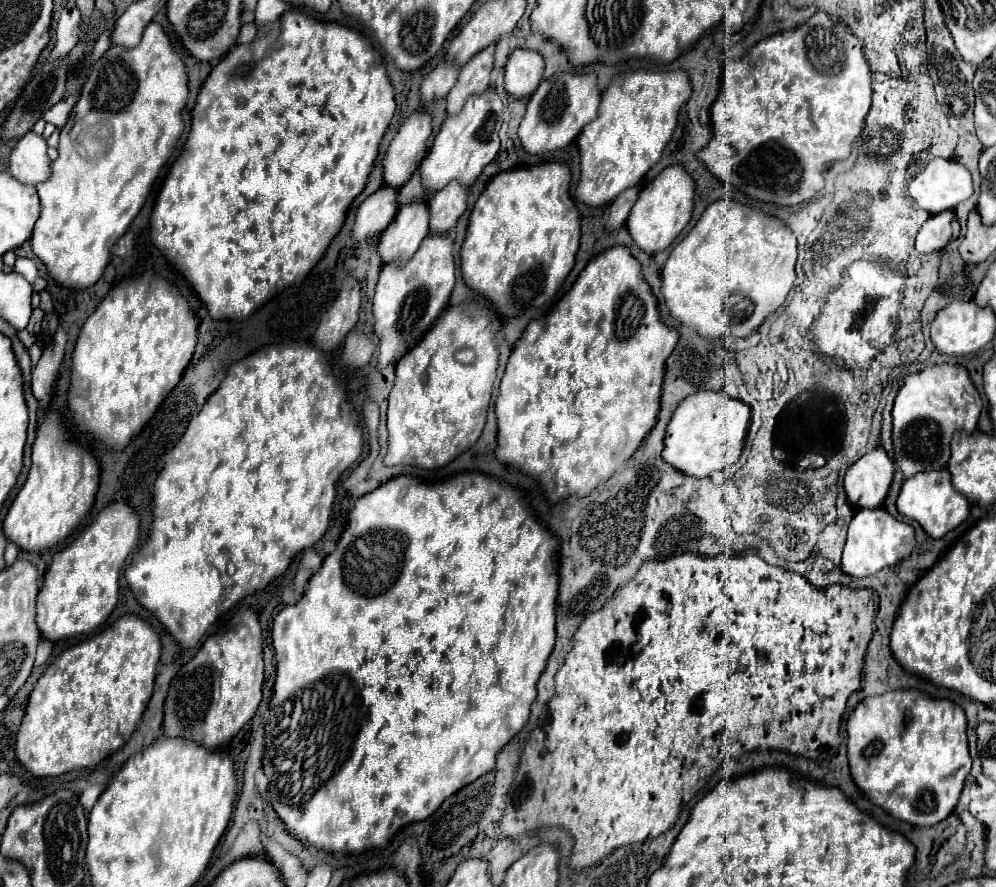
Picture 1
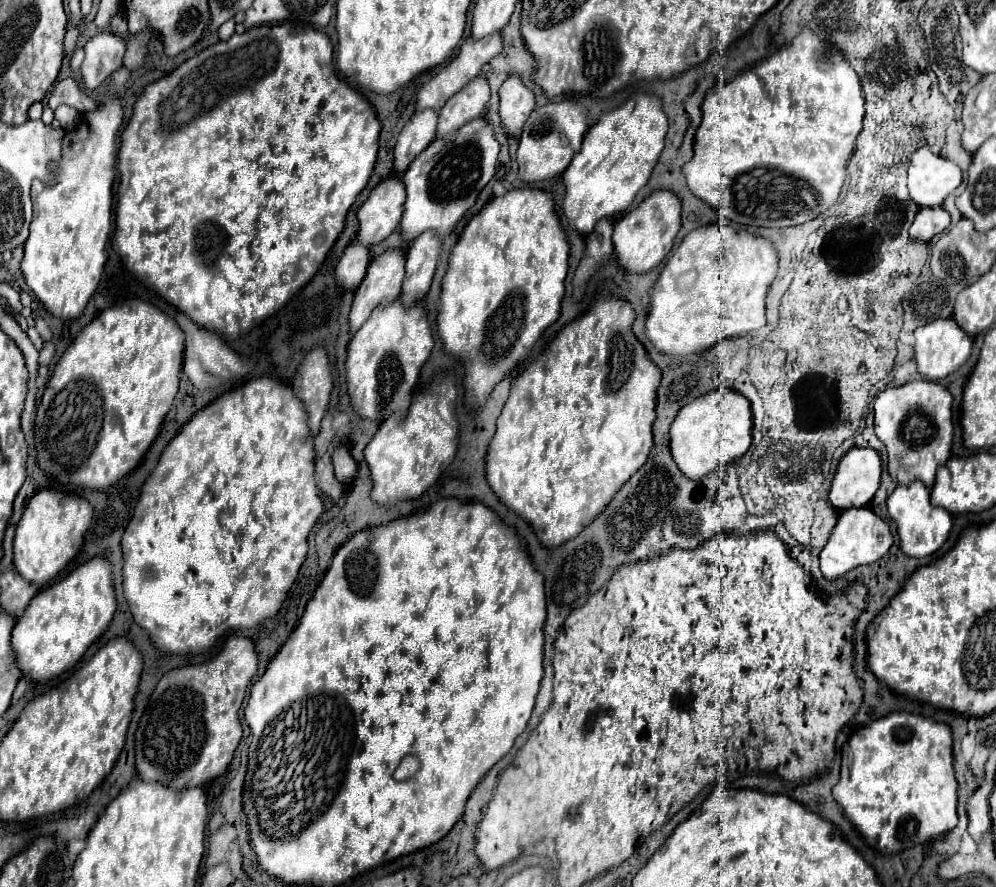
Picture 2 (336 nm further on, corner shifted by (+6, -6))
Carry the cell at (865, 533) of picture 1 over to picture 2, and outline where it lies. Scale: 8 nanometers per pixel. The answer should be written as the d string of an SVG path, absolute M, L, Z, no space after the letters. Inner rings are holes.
M853 507L839 515L839 521L831 531L829 541L821 551L821 573L829 581L839 579L859 565L871 565L879 561L889 551L891 545L893 545L893 533L889 523L877 517L869 507L859 507L859 509Z

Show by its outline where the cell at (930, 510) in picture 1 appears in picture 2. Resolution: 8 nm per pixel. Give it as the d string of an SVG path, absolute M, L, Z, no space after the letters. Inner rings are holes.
M913 481L909 485L899 485L891 497L887 499L889 517L897 525L897 533L901 539L901 551L911 557L927 557L935 553L951 531L951 515L943 507L933 507L929 499L929 489L921 481Z

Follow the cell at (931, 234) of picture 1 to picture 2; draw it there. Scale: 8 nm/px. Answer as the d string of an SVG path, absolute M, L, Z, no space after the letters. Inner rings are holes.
M941 207L921 209L909 229L909 237L913 241L931 241L935 235L943 233L949 225L949 213Z

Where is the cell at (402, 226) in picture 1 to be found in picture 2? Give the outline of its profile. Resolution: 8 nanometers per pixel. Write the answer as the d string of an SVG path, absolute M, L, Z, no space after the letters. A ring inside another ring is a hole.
M387 249L379 257L371 261L367 267L367 275L355 291L349 323L351 335L355 335L357 327L365 323L377 303L385 303L385 299L393 299L401 293L405 277L405 251Z

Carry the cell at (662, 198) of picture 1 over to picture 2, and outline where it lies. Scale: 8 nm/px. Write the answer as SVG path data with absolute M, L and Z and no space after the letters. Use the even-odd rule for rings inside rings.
M667 189L653 191L645 201L639 203L639 207L629 211L615 223L613 231L615 255L629 273L647 273L667 257L679 229L681 229L681 201L677 199L677 195Z

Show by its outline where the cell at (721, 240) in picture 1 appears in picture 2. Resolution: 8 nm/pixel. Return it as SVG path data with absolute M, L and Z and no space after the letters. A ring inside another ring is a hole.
M713 223L707 227L697 227L681 241L679 249L669 257L659 279L649 291L651 311L645 325L649 341L655 345L657 351L665 355L685 357L691 353L705 351L727 337L761 329L765 325L765 295L777 271L779 255L771 241L757 235L749 235L745 231L737 233L729 225Z

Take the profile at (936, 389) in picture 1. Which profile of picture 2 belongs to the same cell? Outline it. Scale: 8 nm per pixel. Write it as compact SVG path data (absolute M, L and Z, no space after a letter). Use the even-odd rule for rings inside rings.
M909 381L901 387L885 389L875 401L875 435L885 443L889 453L889 475L897 485L909 485L913 481L923 481L927 487L935 483L935 471L941 463L951 457L953 445L953 423L951 423L953 395L947 387L933 381Z

